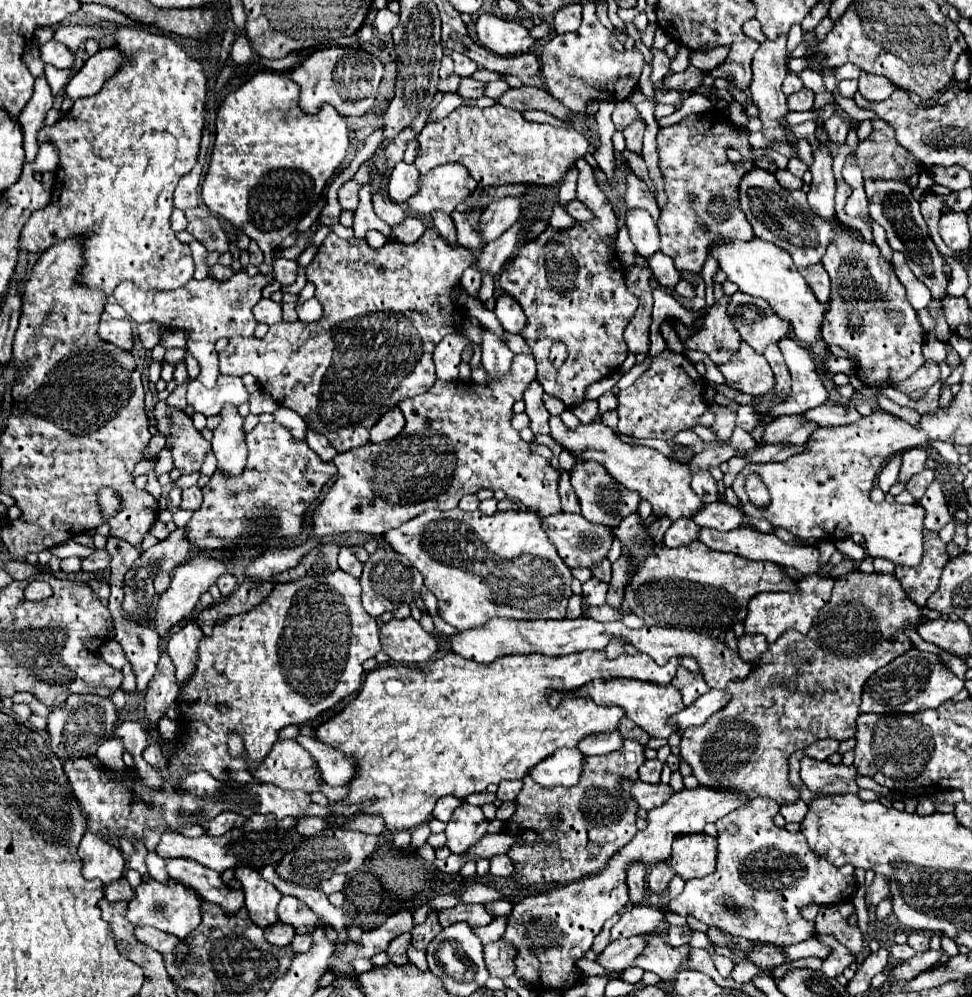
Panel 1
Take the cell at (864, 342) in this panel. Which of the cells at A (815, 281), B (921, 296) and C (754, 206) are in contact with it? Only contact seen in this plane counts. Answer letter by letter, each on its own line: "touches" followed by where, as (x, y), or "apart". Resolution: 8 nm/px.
A: touches (829, 284)
B: touches (903, 287)
C: touches (833, 240)

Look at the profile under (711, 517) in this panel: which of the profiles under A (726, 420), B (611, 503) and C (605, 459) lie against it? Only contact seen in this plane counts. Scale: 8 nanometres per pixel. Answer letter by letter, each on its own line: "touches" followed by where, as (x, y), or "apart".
A: apart
B: apart
C: touches (696, 510)

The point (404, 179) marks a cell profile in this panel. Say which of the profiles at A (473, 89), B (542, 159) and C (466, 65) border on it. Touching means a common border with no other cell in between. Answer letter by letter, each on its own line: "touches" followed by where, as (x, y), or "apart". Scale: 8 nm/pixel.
A: apart
B: touches (416, 168)
C: apart

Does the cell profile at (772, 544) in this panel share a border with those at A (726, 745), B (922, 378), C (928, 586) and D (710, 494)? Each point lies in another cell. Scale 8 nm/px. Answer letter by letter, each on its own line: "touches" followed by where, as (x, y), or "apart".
A: touches (846, 573)
B: apart
C: apart
D: apart

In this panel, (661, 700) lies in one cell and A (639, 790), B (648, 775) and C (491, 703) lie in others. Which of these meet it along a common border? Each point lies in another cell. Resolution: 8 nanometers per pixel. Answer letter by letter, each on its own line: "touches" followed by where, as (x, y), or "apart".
A: apart
B: apart
C: touches (611, 678)

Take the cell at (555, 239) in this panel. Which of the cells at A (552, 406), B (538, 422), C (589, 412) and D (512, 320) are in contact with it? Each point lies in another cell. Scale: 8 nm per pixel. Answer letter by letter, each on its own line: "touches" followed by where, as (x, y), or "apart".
A: touches (557, 398)
B: touches (541, 385)
C: touches (576, 403)
D: touches (520, 306)

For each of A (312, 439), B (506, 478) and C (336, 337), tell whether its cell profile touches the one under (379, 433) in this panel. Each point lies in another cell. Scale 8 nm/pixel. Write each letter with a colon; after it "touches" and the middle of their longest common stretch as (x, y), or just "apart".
A: apart
B: touches (398, 433)
C: touches (378, 420)

